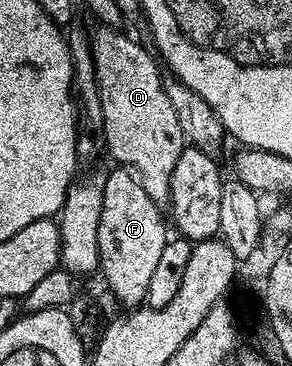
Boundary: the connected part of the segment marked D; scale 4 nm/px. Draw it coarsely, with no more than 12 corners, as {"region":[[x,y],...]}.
{"region":[[90,38],[105,153],[159,208],[184,139],[159,59]]}

